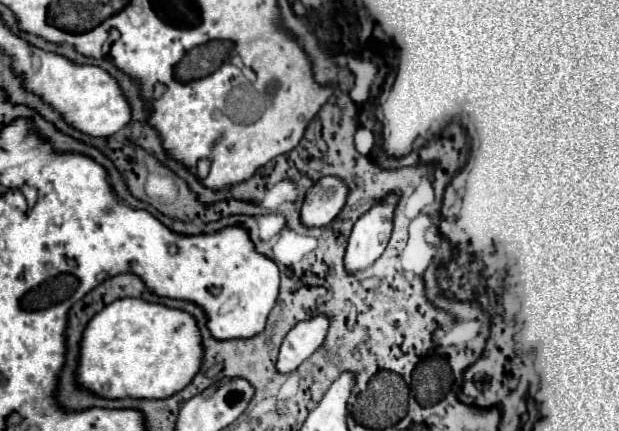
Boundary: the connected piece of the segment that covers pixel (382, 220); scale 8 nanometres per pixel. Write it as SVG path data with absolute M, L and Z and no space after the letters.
M392 190L392 194L380 198L380 202L376 202L366 214L356 220L348 238L344 258L344 266L348 272L354 274L358 270L364 270L380 258L392 234L392 218L398 206L398 198L400 194Z

